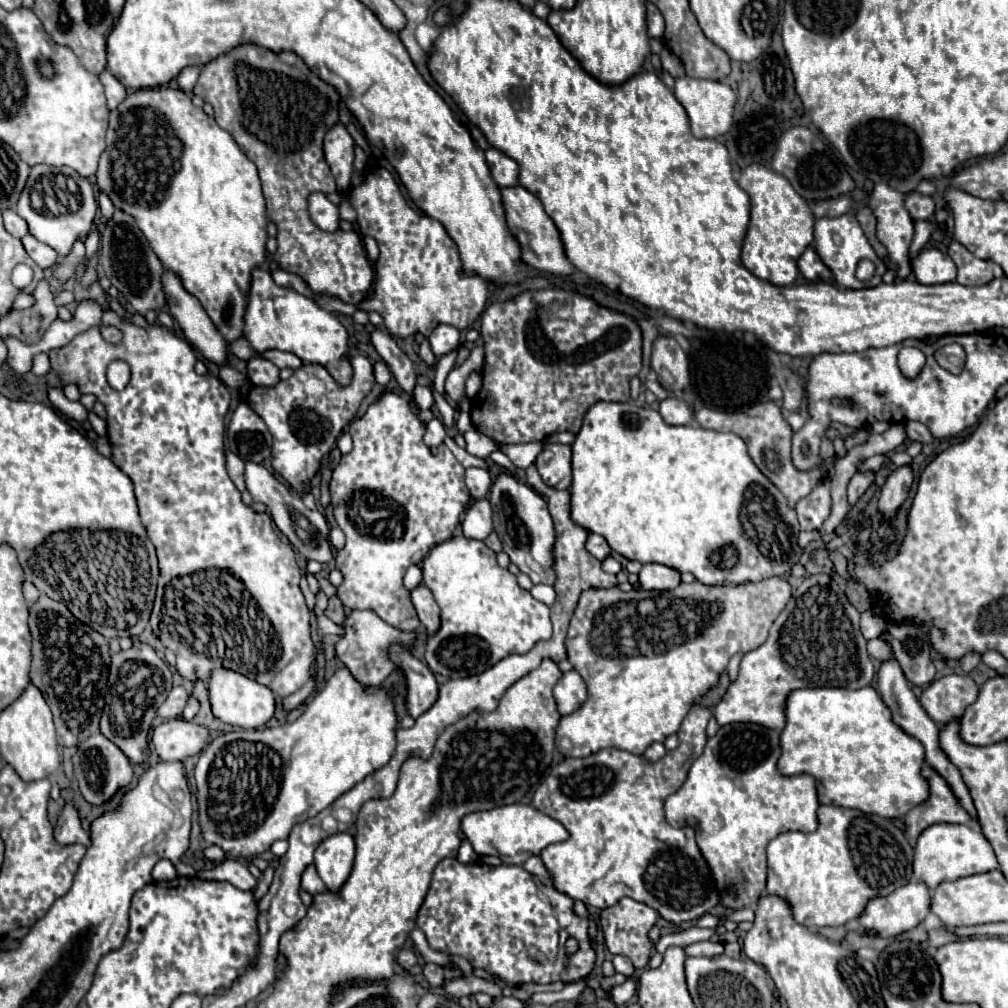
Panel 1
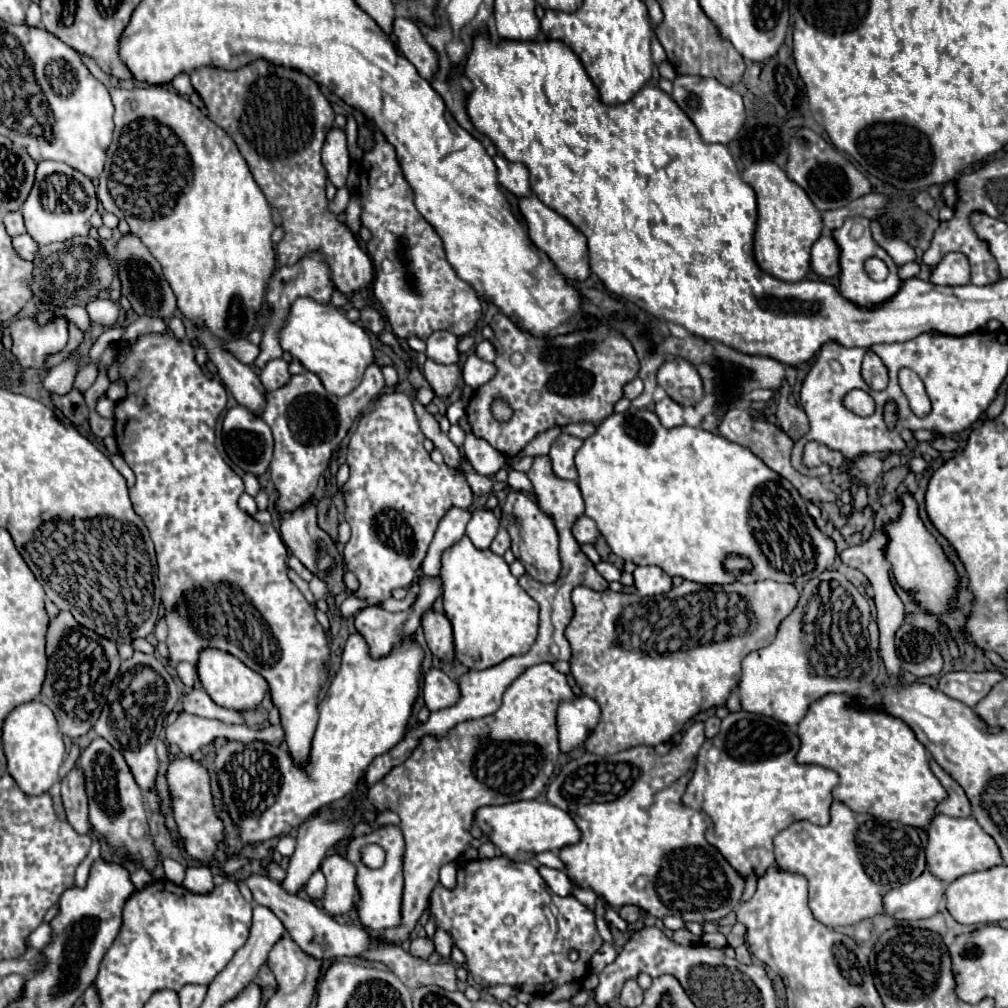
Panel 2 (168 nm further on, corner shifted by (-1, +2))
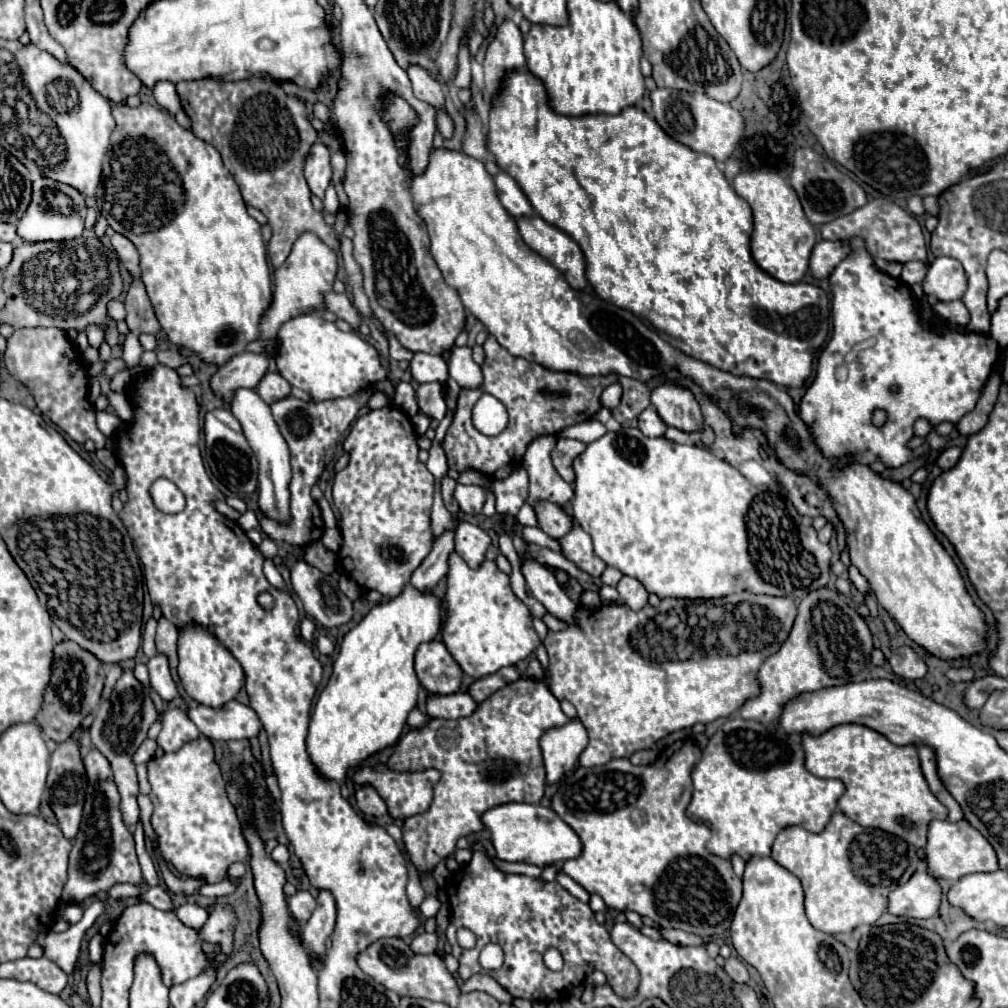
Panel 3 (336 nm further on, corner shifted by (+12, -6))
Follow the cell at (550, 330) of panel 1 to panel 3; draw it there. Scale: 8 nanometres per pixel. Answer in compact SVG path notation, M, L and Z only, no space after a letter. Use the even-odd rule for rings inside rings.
M493 335L487 337L485 345L485 361L481 365L483 383L475 389L461 389L457 399L457 409L451 427L445 433L443 449L447 455L449 469L463 471L479 471L489 479L505 479L515 469L521 467L521 459L525 455L527 445L539 435L557 435L565 427L593 419L601 409L599 397L601 391L615 383L615 375L597 375L597 377L581 377L575 373L559 373L547 371L539 363L527 361L523 357L513 357L507 349L503 349ZM489 393L497 397L509 411L509 423L503 433L495 437L487 437L479 433L471 423L471 411L477 399Z

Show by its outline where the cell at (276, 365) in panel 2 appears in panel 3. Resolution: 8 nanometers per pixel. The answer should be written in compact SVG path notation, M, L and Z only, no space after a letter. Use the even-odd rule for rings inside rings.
M267 373L261 379L261 383L257 387L257 393L267 405L271 405L279 399L285 399L291 393L291 383L287 379L283 379L279 373Z

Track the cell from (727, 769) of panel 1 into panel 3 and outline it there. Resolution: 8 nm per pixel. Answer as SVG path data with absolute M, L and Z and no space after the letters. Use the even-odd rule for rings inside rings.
M729 719L725 725L721 725L717 729L717 733L709 739L707 747L703 749L703 757L701 761L695 765L693 769L693 799L687 807L687 813L691 819L699 819L699 823L705 823L709 829L711 829L711 841L709 841L709 851L719 855L719 857L725 857L729 859L731 855L739 855L743 857L745 861L751 857L751 855L771 855L771 845L777 837L777 833L789 825L801 825L803 829L811 831L811 833L821 833L825 829L825 825L829 823L833 811L837 809L837 801L839 797L845 793L845 785L843 781L839 779L821 779L821 777L815 777L813 773L807 771L805 767L805 751L803 751L803 745L801 745L801 735L783 735L783 731L779 731L779 727L769 727L769 725L763 725L763 723L757 723L757 721L747 721L747 719Z

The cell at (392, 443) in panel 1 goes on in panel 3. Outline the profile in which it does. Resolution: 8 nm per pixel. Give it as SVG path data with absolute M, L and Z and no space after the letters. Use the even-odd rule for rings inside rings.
M393 405L369 411L359 417L351 427L349 437L343 443L351 455L349 465L335 475L333 481L333 503L341 513L339 529L343 535L341 565L345 573L365 591L377 589L385 597L395 597L409 581L411 573L421 565L433 547L431 533L431 505L433 505L433 475L417 459L417 433L405 413Z

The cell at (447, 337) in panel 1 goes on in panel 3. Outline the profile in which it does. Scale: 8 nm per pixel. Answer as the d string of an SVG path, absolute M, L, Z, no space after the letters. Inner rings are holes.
M415 353L411 359L411 375L417 383L445 383L447 381L447 363L439 355Z

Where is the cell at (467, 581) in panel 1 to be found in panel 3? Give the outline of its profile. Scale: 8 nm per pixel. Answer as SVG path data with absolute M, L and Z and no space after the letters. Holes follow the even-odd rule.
M451 553L447 577L447 619L441 637L467 675L473 679L493 675L501 667L527 659L541 645L529 609L515 597L509 575L495 561L485 561L481 567L471 569L457 553Z

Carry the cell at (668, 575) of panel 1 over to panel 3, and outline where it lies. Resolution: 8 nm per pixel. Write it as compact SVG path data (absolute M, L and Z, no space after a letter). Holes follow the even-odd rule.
M623 577L619 583L617 583L617 591L619 591L619 597L625 605L629 605L633 611L639 611L647 605L647 597L649 593L645 591L645 587L633 579L633 577Z

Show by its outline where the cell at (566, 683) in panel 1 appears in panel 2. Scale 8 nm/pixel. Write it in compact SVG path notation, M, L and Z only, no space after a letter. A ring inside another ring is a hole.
M580 693L558 705L558 739L562 751L572 751L584 743L600 719L600 707L594 699Z

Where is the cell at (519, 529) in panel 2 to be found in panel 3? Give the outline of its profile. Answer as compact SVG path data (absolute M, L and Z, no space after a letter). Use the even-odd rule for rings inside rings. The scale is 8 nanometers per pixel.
M527 557L521 571L525 575L527 587L531 589L531 595L537 601L541 601L553 617L563 619L567 625L573 625L575 613L577 613L577 603L559 587L553 573L547 571L541 563L533 561L531 557Z

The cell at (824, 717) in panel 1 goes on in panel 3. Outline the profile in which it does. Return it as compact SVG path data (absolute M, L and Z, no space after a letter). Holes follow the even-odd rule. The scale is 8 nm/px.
M837 725L819 737L803 735L807 769L825 779L841 779L847 787L839 799L839 811L863 827L879 827L899 835L913 847L927 845L927 829L933 819L947 819L947 807L937 801L921 773L915 745L893 745L881 733L865 725Z

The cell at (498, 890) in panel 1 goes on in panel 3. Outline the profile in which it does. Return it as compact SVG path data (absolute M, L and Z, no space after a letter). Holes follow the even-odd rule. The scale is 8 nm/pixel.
M473 851L473 859L457 873L457 883L449 883L449 901L453 905L453 919L447 929L447 939L453 949L453 957L459 961L459 977L465 981L475 973L483 973L479 965L479 951L487 943L499 943L505 951L505 963L497 971L489 971L511 997L529 1001L559 1001L569 997L569 989L583 983L589 963L603 971L611 989L629 999L637 993L639 971L633 961L623 955L611 941L609 931L595 921L587 903L569 895L557 881L549 883L541 877L507 875L501 873L485 851ZM467 927L477 935L473 949L461 949L457 943L457 929ZM547 947L555 947L563 955L563 969L553 973L543 963Z

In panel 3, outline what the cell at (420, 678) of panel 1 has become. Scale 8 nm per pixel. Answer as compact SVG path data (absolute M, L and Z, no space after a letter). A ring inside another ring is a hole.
M469 693L453 695L429 695L427 697L427 715L441 719L459 719L469 717L477 709L477 701Z

